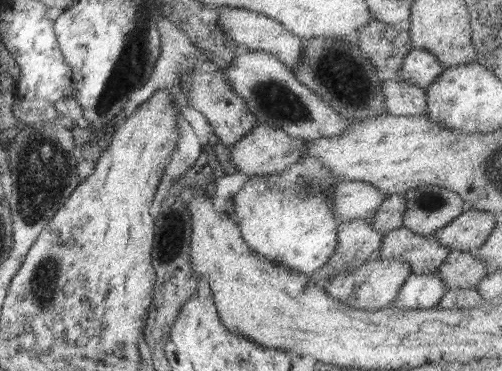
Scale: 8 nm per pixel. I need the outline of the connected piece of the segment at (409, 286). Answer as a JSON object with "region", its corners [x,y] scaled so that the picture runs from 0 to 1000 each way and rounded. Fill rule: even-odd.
{"region":[[[871,733],[861,739],[819,739],[793,790],[781,825],[799,833],[853,833],[871,827],[888,792],[888,768]]]}

